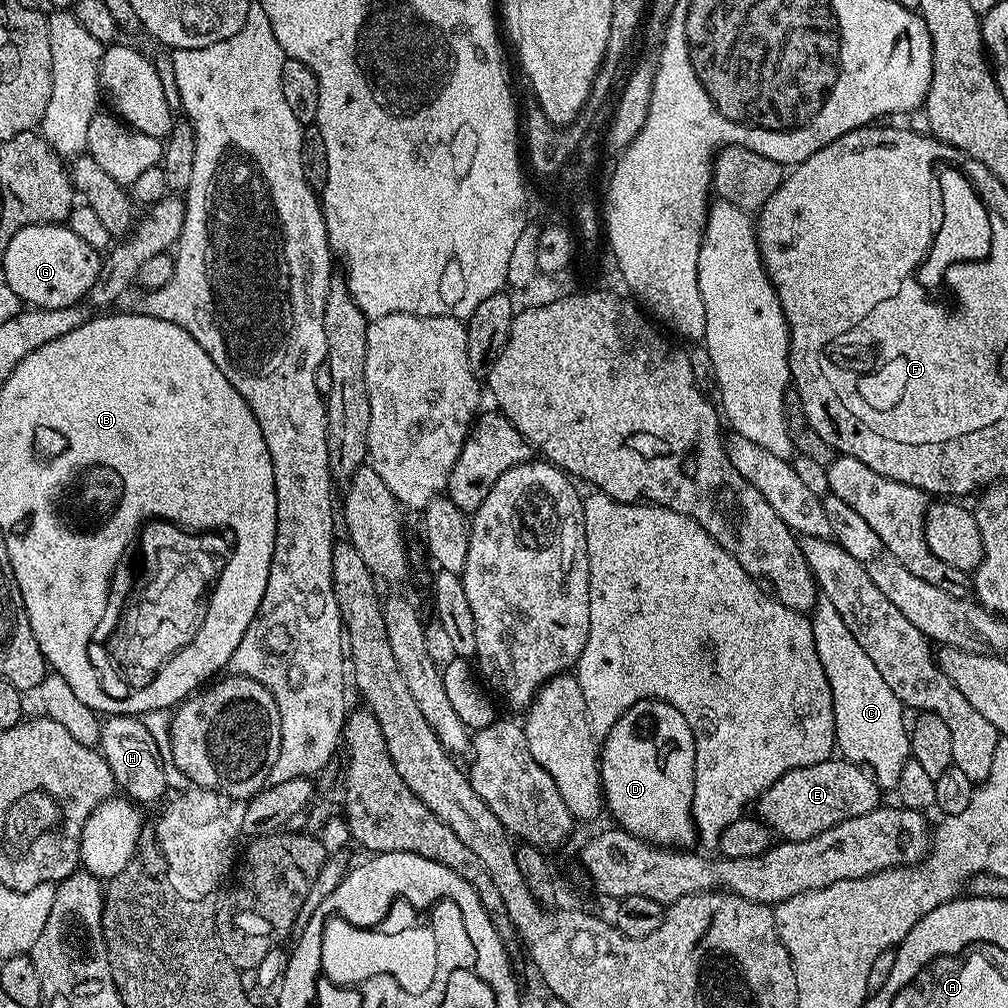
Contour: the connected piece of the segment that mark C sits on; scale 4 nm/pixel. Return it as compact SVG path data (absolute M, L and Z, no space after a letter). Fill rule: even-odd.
M817 599L810 613L814 646L818 650L818 662L826 670L826 682L830 682L830 694L834 702L834 726L836 748L843 759L871 772L873 780L884 790L895 790L902 768L910 757L910 728L904 725L906 709L900 699L886 686L878 666L870 662L866 650L850 634L842 614L834 610L834 602Z

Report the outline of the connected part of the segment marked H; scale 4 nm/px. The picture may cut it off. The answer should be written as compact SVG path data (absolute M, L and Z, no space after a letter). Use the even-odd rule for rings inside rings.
M111 716L101 723L100 743L98 751L103 756L105 762L110 766L110 774L114 774L116 787L128 800L137 805L152 804L155 800L163 801L165 799L164 791L168 788L168 772L164 769L162 755L158 746L155 744L155 738L142 726L140 720L135 716Z

